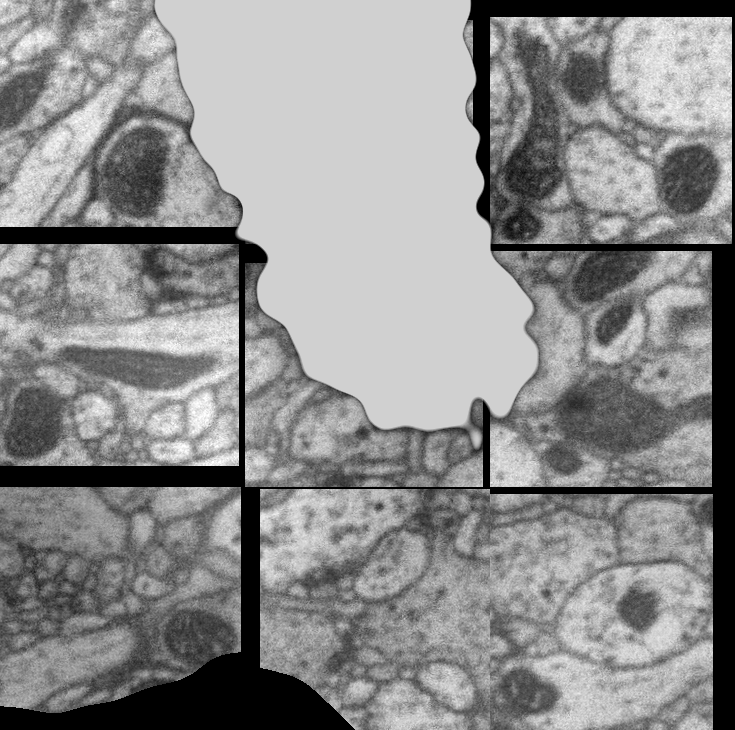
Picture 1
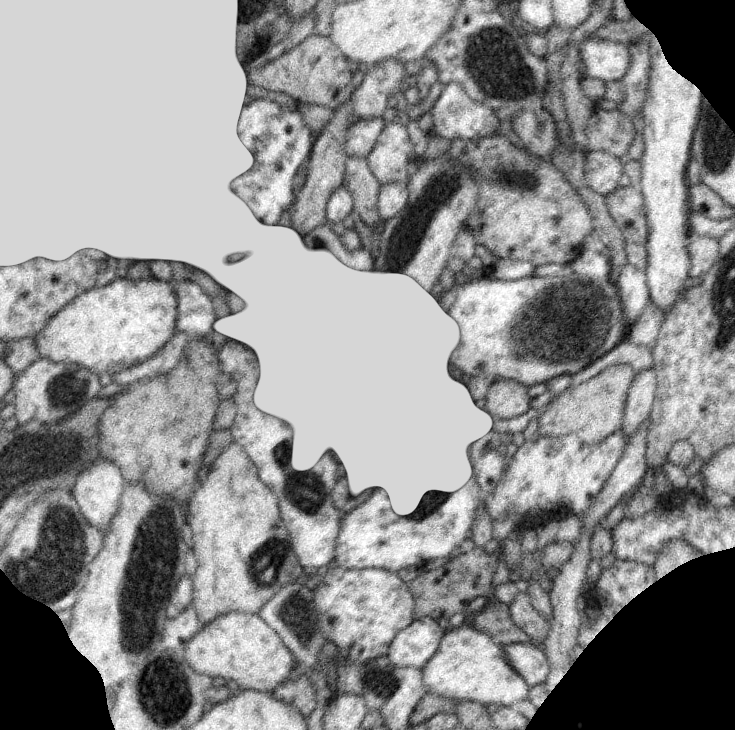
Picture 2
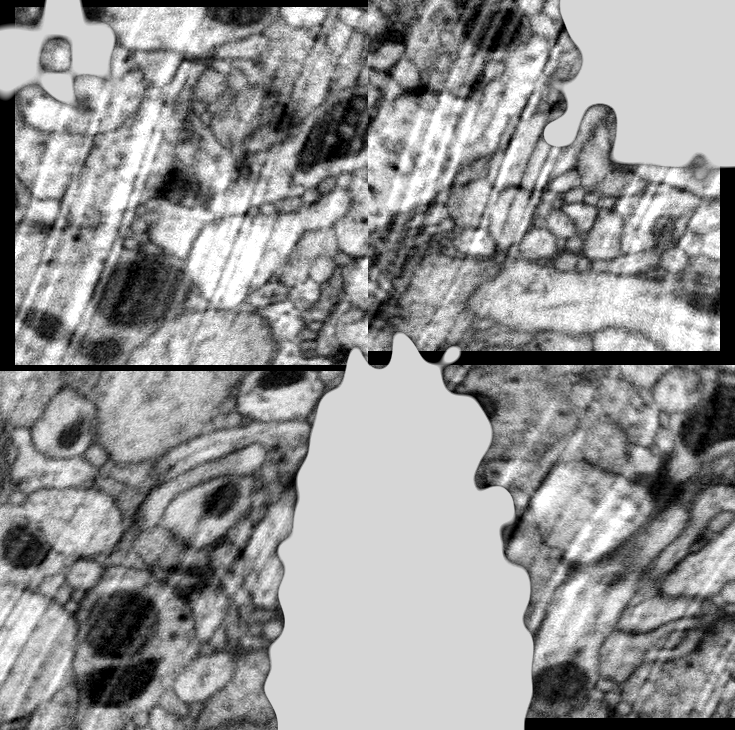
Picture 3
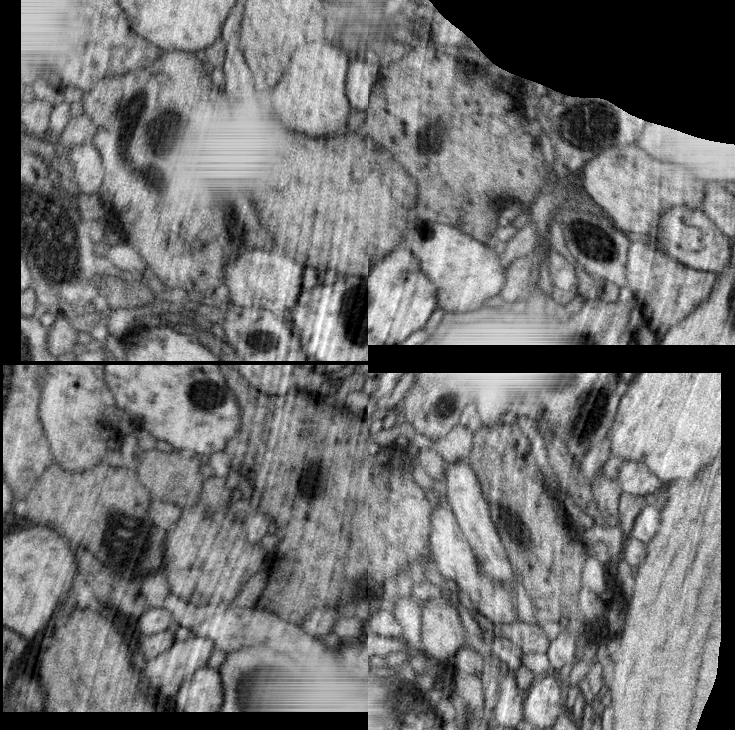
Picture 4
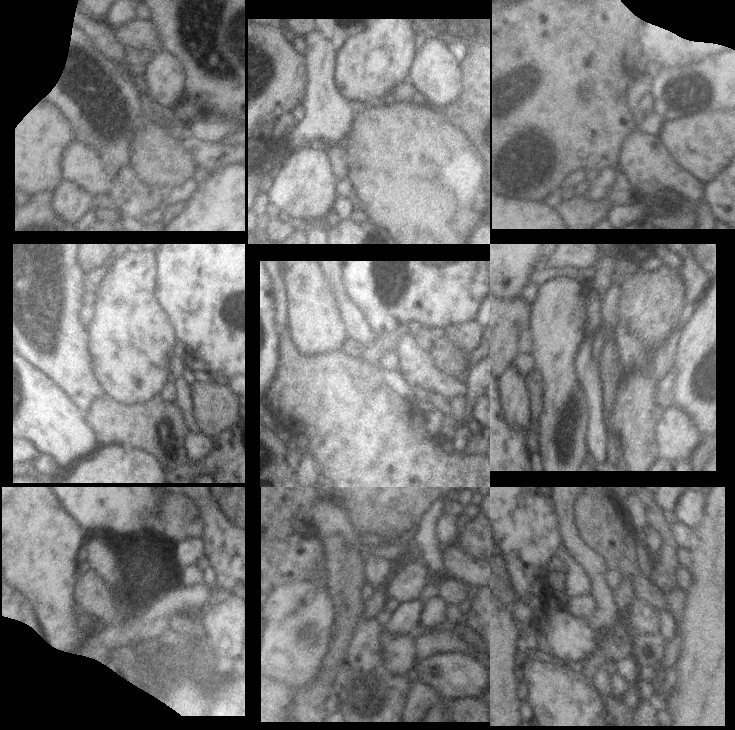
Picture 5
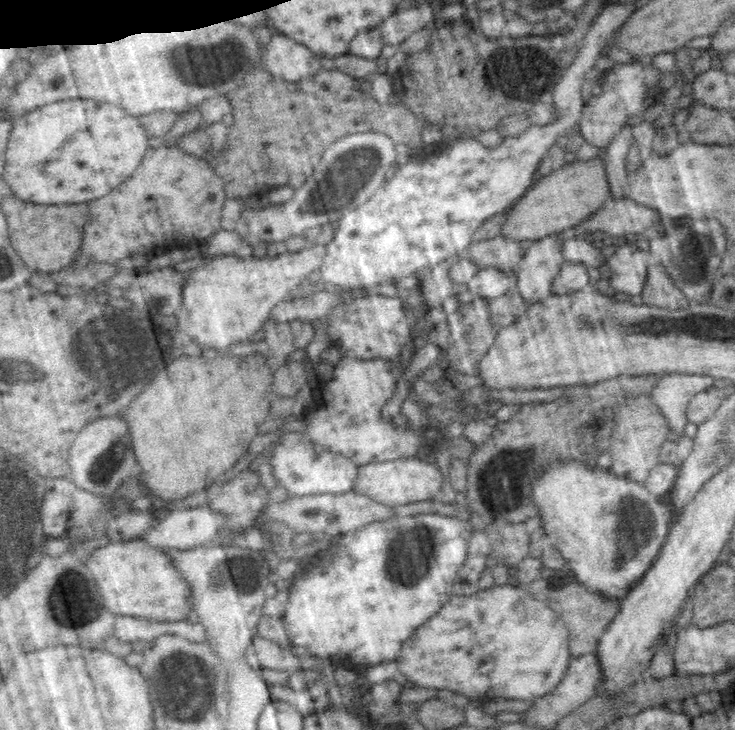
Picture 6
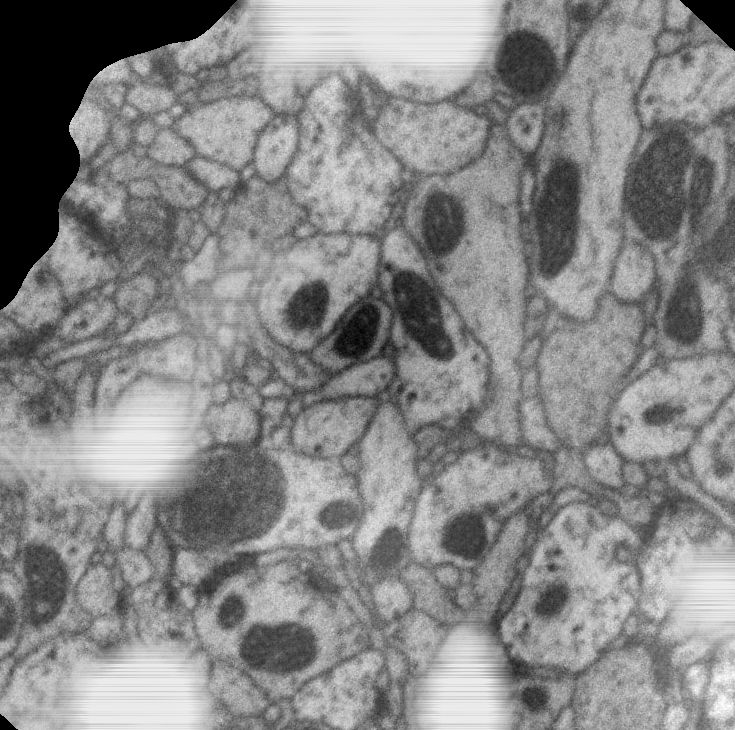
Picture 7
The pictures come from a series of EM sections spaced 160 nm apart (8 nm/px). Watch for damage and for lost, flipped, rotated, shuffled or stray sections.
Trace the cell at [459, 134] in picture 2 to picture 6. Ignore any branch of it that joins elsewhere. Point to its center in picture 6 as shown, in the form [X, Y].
[630, 266]

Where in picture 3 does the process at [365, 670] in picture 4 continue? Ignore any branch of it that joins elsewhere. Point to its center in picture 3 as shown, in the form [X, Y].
[538, 243]

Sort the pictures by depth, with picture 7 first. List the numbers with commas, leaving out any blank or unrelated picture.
7, 2, 1, 6, 3, 5, 4

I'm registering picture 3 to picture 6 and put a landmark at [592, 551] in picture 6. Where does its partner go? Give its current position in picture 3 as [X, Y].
[555, 505]

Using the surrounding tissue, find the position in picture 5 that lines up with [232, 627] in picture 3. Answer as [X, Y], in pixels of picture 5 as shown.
[202, 138]

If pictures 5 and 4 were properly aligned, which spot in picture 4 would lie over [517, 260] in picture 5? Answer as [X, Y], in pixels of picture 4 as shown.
[498, 294]

